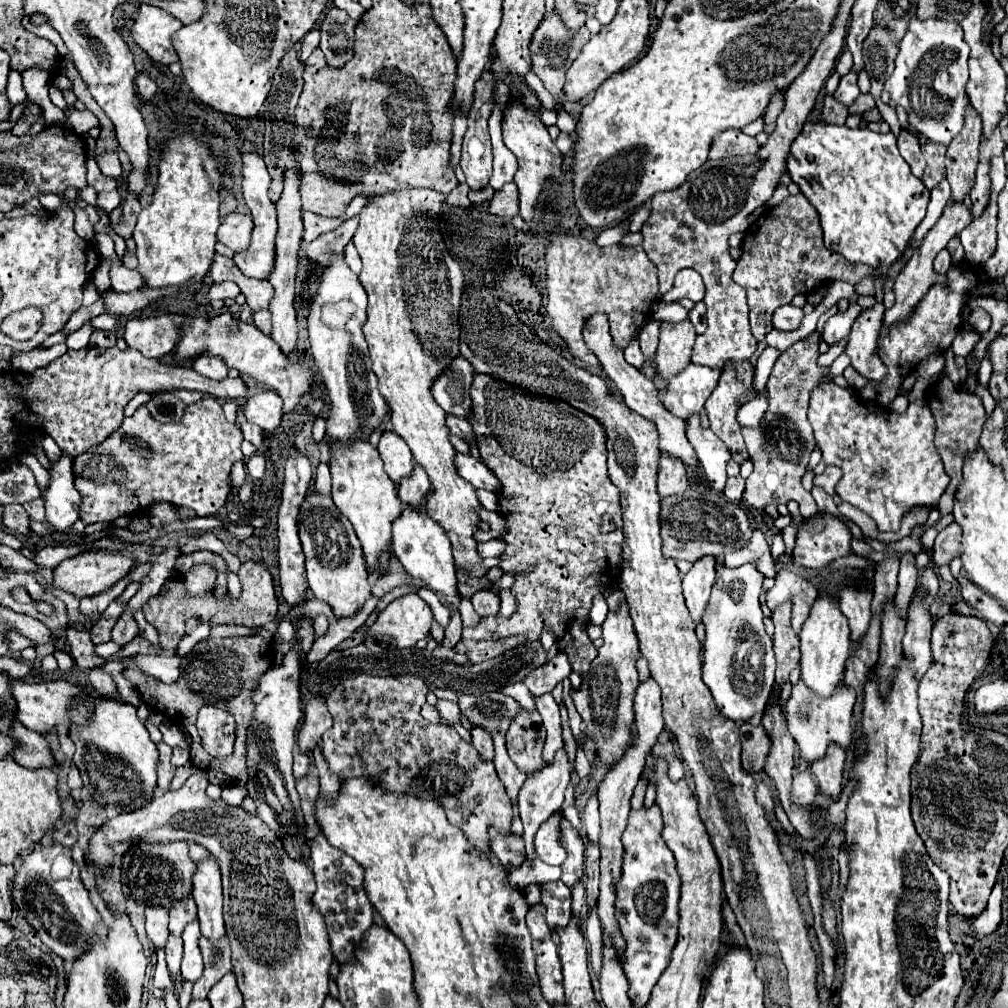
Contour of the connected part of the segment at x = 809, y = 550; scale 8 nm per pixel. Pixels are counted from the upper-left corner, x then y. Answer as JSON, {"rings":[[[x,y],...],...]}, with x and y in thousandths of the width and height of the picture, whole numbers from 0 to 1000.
{"rings":[[[809,510],[793,522],[787,554],[800,564],[822,563],[830,554],[844,550],[844,528],[822,510]]]}

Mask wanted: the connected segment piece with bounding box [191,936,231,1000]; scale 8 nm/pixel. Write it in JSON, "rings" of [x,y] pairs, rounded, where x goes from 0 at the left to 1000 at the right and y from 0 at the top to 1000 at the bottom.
{"rings":[[[199,929],[197,938],[201,944],[203,962],[201,962],[201,968],[193,974],[189,986],[193,992],[205,992],[207,982],[229,962],[229,942],[227,942],[225,931],[207,935],[203,929]]]}

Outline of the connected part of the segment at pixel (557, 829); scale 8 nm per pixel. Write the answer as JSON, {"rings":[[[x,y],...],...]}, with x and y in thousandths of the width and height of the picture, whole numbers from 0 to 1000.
{"rings":[[[551,806],[545,813],[537,817],[531,829],[533,851],[547,859],[557,859],[563,851],[561,841],[557,839],[557,808]]]}

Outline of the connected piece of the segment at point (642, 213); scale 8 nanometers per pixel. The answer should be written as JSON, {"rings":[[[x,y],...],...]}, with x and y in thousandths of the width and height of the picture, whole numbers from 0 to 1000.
{"rings":[[[634,204],[634,206],[628,210],[628,214],[626,214],[626,224],[624,224],[624,228],[626,228],[626,230],[634,230],[636,224],[640,222],[640,218],[644,216],[644,212],[646,212],[646,208],[644,208],[642,204]]]}

